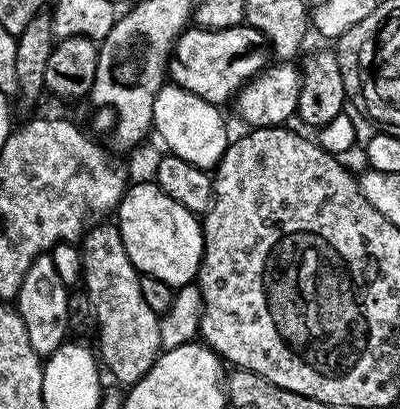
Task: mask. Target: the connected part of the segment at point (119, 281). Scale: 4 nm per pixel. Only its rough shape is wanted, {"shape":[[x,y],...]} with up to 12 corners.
{"shape":[[89,226],[82,291],[98,359],[120,385],[162,353],[119,226]]}

